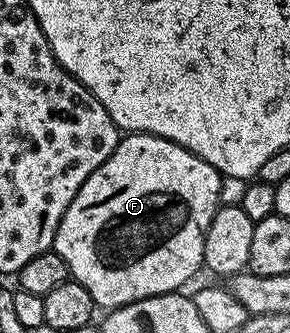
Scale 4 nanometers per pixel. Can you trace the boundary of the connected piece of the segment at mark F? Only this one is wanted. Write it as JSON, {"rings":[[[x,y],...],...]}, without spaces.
{"rings":[[[129,132],[127,135],[121,136],[120,141],[116,144],[116,149],[110,155],[110,159],[106,159],[106,163],[102,163],[102,167],[98,167],[98,171],[94,171],[94,175],[90,175],[86,179],[86,183],[82,183],[78,195],[74,195],[70,207],[66,207],[66,211],[58,223],[58,231],[54,235],[52,249],[58,255],[62,255],[62,259],[66,259],[66,267],[68,268],[71,280],[81,284],[86,291],[92,293],[95,306],[100,309],[104,307],[106,311],[119,309],[122,306],[141,301],[144,298],[156,297],[158,294],[183,290],[185,288],[183,285],[196,272],[201,272],[204,263],[206,231],[210,227],[217,209],[222,204],[220,181],[222,182],[221,173],[213,165],[206,163],[198,154],[192,153],[189,149],[184,149],[173,141],[167,141],[165,137],[156,137],[152,133]]]}

